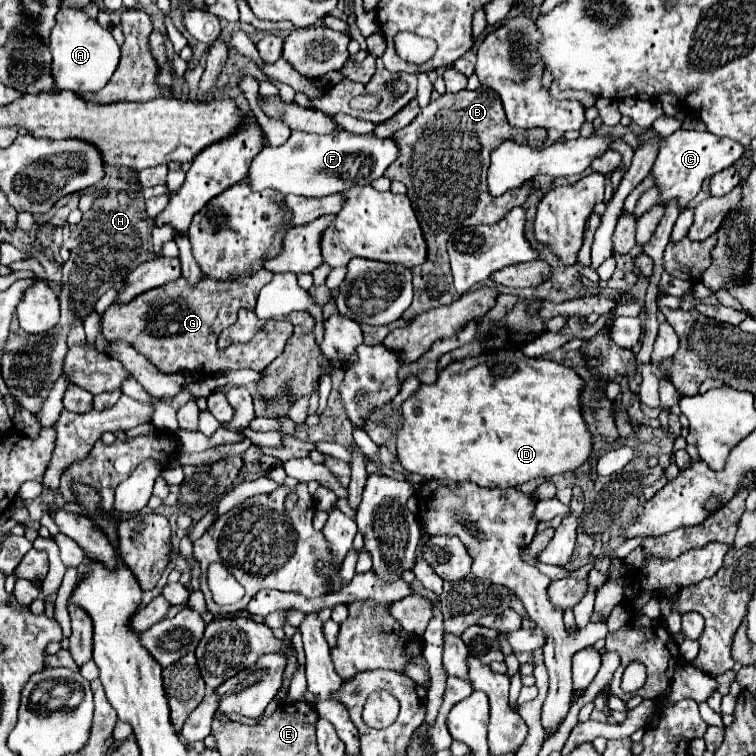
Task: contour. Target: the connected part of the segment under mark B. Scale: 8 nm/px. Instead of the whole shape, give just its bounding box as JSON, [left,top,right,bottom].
[384,87,544,321]

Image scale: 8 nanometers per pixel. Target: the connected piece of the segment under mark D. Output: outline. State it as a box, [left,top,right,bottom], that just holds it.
[398,349,592,487]

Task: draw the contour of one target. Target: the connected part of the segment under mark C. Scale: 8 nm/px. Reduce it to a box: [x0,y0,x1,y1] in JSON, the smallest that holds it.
[652,129,744,209]

